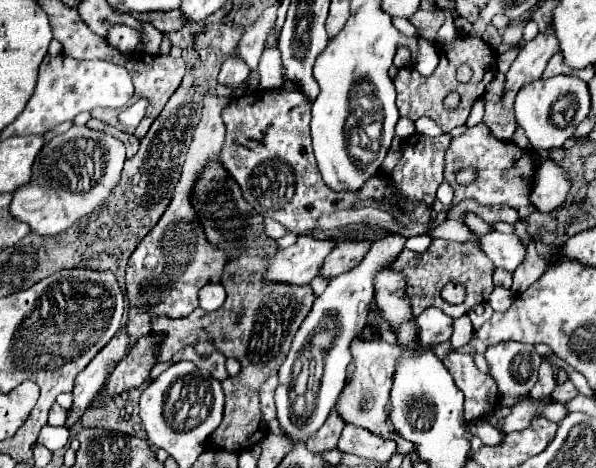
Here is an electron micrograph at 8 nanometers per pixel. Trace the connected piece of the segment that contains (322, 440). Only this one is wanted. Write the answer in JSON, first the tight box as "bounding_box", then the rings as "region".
{"bounding_box":[306,410,344,452],"region":[[[336,410],[330,412],[326,424],[324,424],[316,434],[312,434],[312,436],[306,440],[306,448],[308,448],[310,452],[324,452],[324,450],[336,448],[338,436],[342,434],[342,428],[344,428],[342,416],[340,416]]]}

